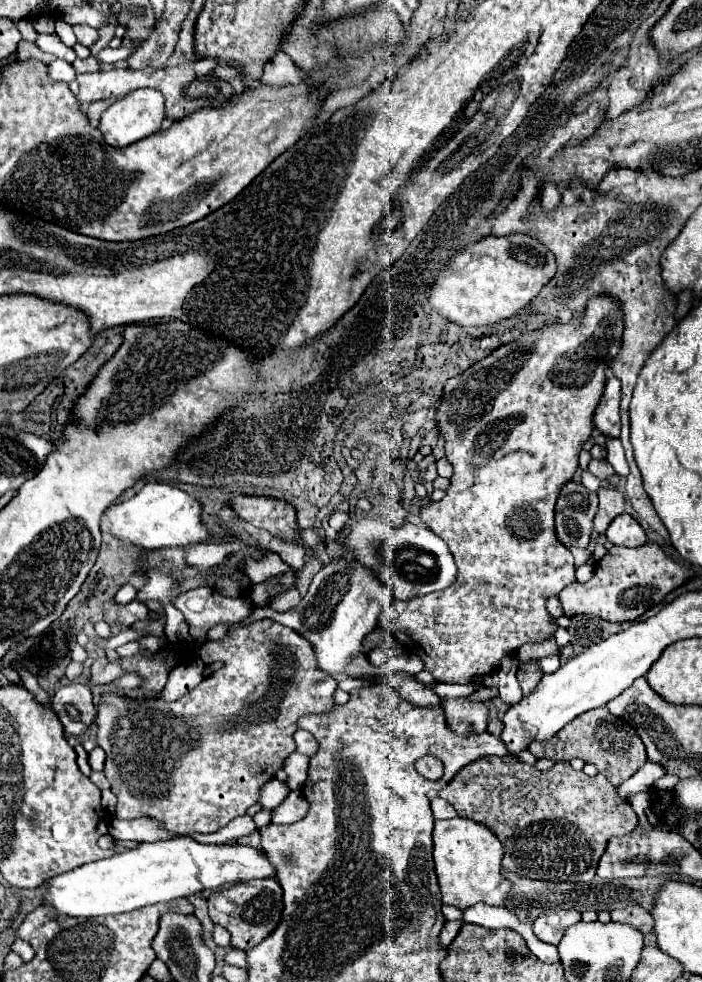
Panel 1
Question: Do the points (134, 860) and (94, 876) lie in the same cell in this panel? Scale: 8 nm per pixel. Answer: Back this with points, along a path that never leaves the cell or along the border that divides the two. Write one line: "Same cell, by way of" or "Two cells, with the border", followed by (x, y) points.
Same cell, by way of (97, 880)

